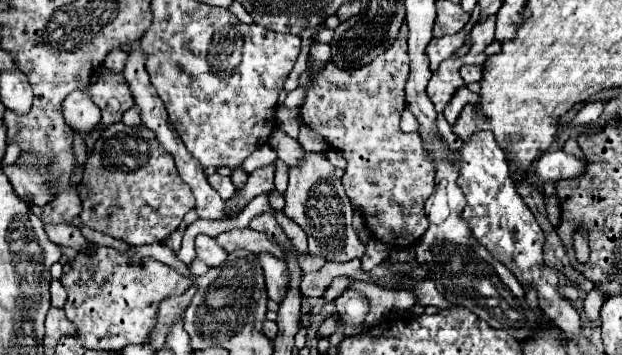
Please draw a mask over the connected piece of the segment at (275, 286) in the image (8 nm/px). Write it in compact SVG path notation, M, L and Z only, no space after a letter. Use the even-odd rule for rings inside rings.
M261 253L259 263L265 271L265 285L267 285L269 299L281 303L281 299L285 297L285 291L287 291L287 283L289 283L285 261L277 261L277 257L273 257L269 253Z

